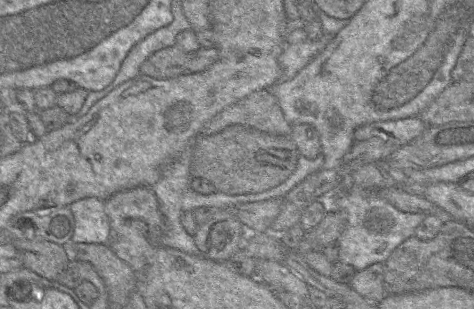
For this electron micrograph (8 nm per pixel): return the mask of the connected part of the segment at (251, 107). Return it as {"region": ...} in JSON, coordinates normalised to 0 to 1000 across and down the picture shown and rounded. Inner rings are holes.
{"region":[[[570,291],[534,298],[477,346],[437,395],[422,440],[462,430],[487,405],[521,408],[584,440],[612,440],[616,414]]]}

